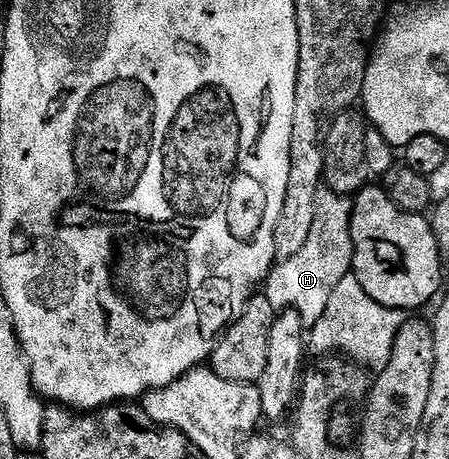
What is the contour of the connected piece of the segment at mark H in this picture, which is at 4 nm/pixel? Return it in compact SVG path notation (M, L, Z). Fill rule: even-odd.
M321 186L314 206L314 226L310 238L298 254L285 256L268 273L262 295L278 310L292 309L301 316L305 326L311 326L326 314L326 305L334 286L352 272L352 202L353 197L343 196Z

